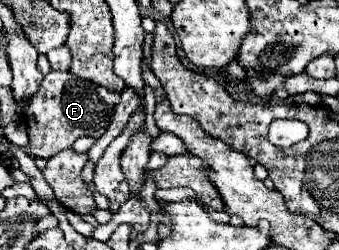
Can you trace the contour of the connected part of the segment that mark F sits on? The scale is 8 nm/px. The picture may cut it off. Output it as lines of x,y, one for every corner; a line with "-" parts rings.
60,70
46,74
38,94
32,96
32,102
24,114
26,118
22,118
30,136
28,148
22,150
30,156
40,156
48,160
58,152
70,148
78,136
100,138
112,120
118,100
120,100
118,92
110,92
98,84
82,80
72,72

